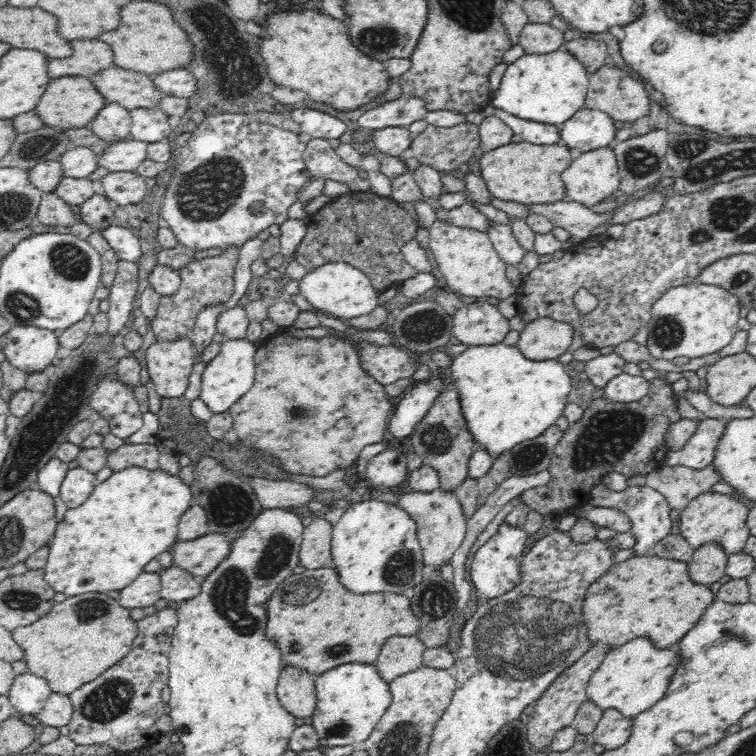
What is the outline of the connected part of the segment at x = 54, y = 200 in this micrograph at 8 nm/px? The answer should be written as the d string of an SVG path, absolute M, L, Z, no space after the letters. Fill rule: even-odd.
M55 193L41 196L41 203L37 208L35 223L44 226L72 227L79 221L79 217L72 212L68 203L64 202Z

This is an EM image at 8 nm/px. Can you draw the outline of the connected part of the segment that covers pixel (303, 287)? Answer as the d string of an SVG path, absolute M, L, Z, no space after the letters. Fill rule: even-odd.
M344 262L325 263L316 270L306 273L299 281L299 293L318 310L341 320L364 316L378 305L379 291L372 286L367 274Z

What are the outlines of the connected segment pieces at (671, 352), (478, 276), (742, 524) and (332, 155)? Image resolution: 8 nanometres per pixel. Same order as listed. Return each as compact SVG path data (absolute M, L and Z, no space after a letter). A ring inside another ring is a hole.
M700 282L675 286L651 306L651 320L647 324L647 347L653 360L672 361L677 356L689 359L719 352L730 344L740 318L739 297L716 285Z
M436 218L429 227L429 237L428 252L434 257L433 260L436 260L435 264L440 268L442 277L446 278L447 285L454 293L474 298L485 296L502 300L517 292L510 284L507 266L493 247L487 232L448 225Z
M710 491L698 495L680 512L679 534L694 550L708 543L716 543L727 555L736 554L743 550L751 535L746 525L748 514L748 508L735 496Z
M313 138L306 144L303 153L310 176L342 183L349 187L350 192L372 189L372 183L369 180L360 179L358 168L346 164L336 154L329 140Z

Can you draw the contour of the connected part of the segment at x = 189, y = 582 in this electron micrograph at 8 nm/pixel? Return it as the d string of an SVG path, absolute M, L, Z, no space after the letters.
M176 566L167 568L159 575L161 580L161 598L174 601L177 604L200 594L201 586L205 579L205 577L196 578L196 575Z

